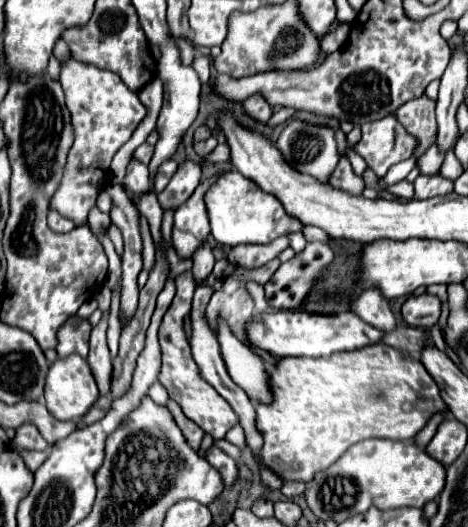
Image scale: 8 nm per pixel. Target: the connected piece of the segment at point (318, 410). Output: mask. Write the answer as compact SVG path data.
M371 344L353 352L335 352L329 358L281 358L275 370L269 370L271 374L271 390L273 390L273 402L271 404L257 404L257 414L259 414L259 432L263 434L263 448L261 448L261 460L263 464L267 464L267 468L275 470L283 480L303 480L303 482L311 482L315 472L323 472L327 470L351 444L357 444L361 440L367 438L387 438L387 440L409 440L413 438L431 418L433 414L447 414L447 406L443 404L443 398L439 394L439 386L435 384L435 380L429 376L429 372L425 370L425 366L421 364L421 360L393 348L387 344Z

